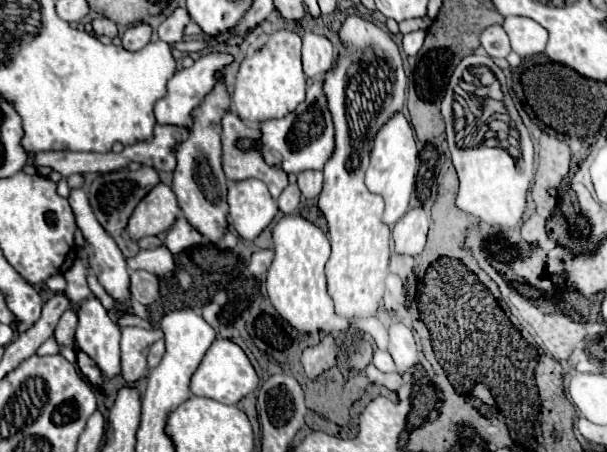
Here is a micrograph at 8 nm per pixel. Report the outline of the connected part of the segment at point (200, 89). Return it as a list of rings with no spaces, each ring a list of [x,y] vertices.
[[[209,53],[209,55],[203,55],[201,59],[197,59],[193,63],[193,67],[189,69],[181,69],[177,71],[169,81],[167,81],[167,95],[163,99],[159,99],[153,107],[153,113],[155,113],[155,119],[157,123],[161,125],[177,125],[177,127],[185,127],[189,121],[191,121],[191,111],[193,107],[197,107],[203,97],[213,89],[213,85],[217,83],[217,71],[223,71],[229,63],[233,61],[231,55],[225,55],[225,53]]]

